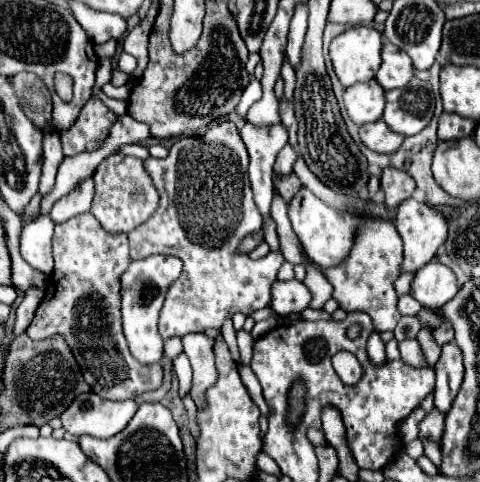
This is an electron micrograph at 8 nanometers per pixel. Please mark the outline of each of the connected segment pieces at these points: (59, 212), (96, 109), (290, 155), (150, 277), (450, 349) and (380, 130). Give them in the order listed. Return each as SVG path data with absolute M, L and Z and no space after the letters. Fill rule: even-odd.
M86 178L84 182L80 182L80 186L76 186L76 190L68 192L64 198L60 198L54 204L54 208L50 210L50 218L56 224L60 224L78 214L88 212L92 204L92 196L94 196L94 178Z
M92 98L84 104L78 120L68 128L68 130L62 130L60 136L62 136L62 148L64 148L64 156L76 156L80 152L86 152L86 150L94 150L102 144L102 140L106 138L110 126L114 124L116 120L116 114L112 114L98 98Z
M286 144L286 146L280 150L278 158L276 158L274 172L276 172L278 176L288 176L288 174L294 174L294 162L296 162L296 158L298 158L298 152L296 152L290 144Z
M148 256L142 260L132 260L128 270L120 278L122 286L122 326L124 326L124 336L128 340L132 356L140 364L156 364L162 360L162 338L158 332L158 316L162 310L164 296L170 288L170 284L180 276L182 272L182 262L176 256Z
M448 342L442 346L442 354L434 366L436 370L436 390L434 390L434 406L442 412L448 412L452 406L452 400L456 398L462 378L464 378L464 366L462 366L462 354L456 342Z
M378 120L372 124L360 126L360 140L368 150L388 154L388 152L396 152L402 146L404 136L388 130L388 126L384 126L384 122Z

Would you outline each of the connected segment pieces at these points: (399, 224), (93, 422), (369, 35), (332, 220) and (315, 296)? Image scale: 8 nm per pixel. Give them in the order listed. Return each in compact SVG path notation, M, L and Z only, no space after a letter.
M408 198L398 206L394 224L404 240L404 262L400 264L402 272L416 272L424 264L428 264L436 256L436 250L446 242L446 236L448 236L448 226L442 214L438 214L436 210L432 210L430 206L422 202L416 202L414 198Z
M88 392L80 394L68 410L64 410L62 426L66 432L74 436L96 436L96 438L110 438L126 428L126 424L136 414L138 404L134 400L102 400L98 394Z
M370 26L350 28L338 34L330 44L330 60L344 88L356 82L368 82L380 68L382 36Z
M302 186L298 190L298 194L290 200L288 216L292 222L292 230L296 232L306 256L324 268L336 266L348 256L348 252L352 248L352 240L354 240L354 230L360 224L356 214L352 214L352 216L338 214L336 210L326 206L322 200L318 200L306 186Z
M312 264L310 268L306 266L306 278L304 278L304 284L308 284L308 290L312 294L312 302L310 302L310 308L318 310L324 306L324 302L332 296L332 286L330 282L318 272L318 268Z

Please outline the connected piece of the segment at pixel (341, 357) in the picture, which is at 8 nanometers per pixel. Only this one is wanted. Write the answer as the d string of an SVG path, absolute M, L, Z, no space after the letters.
M338 352L332 356L332 366L344 384L356 384L362 376L362 366L352 352Z

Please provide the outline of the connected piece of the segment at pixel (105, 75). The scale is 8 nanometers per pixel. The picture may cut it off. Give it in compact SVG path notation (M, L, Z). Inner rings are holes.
M98 60L94 88L102 88L106 82L110 82L110 76L112 76L112 62L110 60Z

